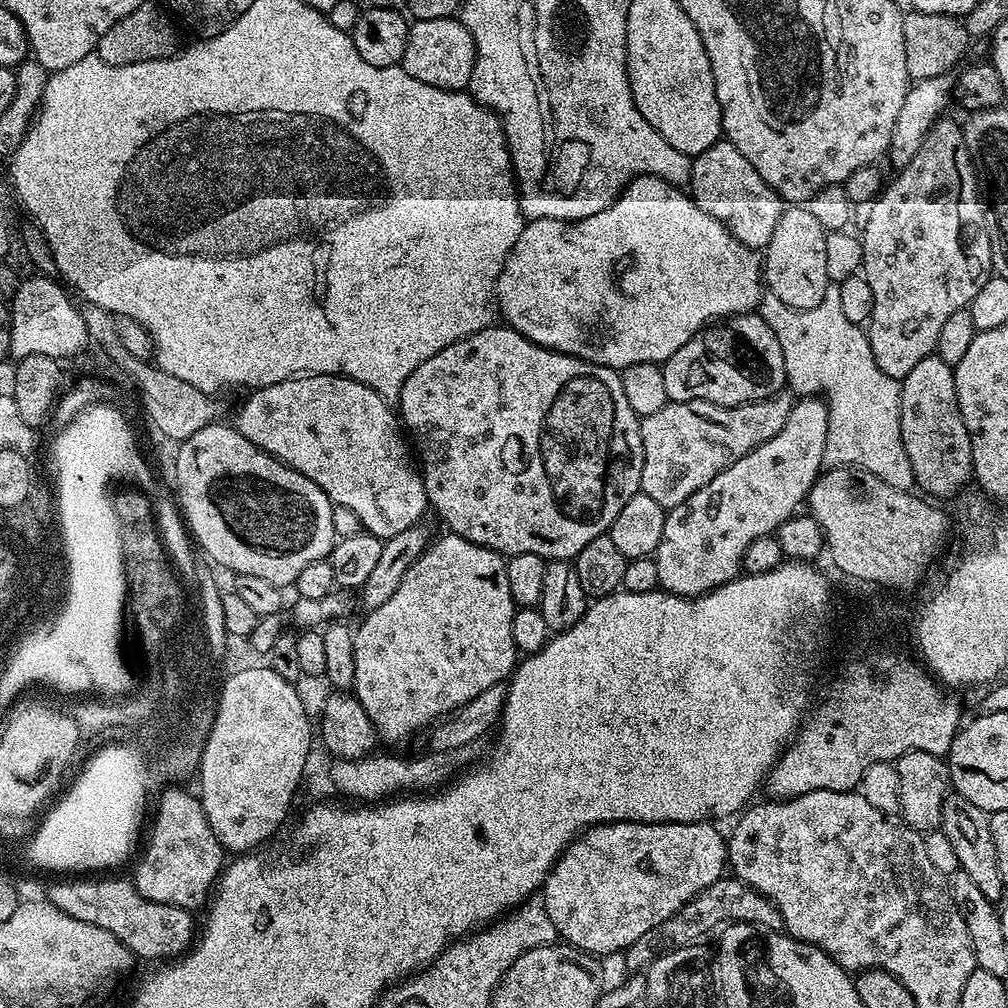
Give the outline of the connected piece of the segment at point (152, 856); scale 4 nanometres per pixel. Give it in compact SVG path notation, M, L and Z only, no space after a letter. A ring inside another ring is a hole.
M180 786L165 787L165 792L160 796L160 813L152 824L152 837L148 840L148 849L136 868L134 883L136 888L147 900L162 902L170 906L187 908L189 910L203 909L209 903L214 889L220 879L222 869L225 867L225 849L221 848L214 830L210 830L210 822L206 818L204 808L199 799L188 792L183 792Z

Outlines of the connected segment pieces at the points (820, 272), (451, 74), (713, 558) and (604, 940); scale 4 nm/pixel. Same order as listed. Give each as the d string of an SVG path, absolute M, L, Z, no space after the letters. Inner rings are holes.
M806 206L785 207L762 256L762 278L767 291L792 309L818 306L830 283L826 274L826 236L821 223L813 221L813 215Z
M426 18L412 20L408 26L406 50L402 54L399 67L410 74L410 78L418 78L418 82L426 82L426 86L441 88L447 92L459 92L467 89L470 78L474 74L476 61L476 43L459 19Z
M800 398L795 401L786 418L786 426L774 434L762 446L750 450L738 462L734 462L722 474L718 474L706 486L702 486L686 502L667 509L666 526L662 526L662 542L658 542L654 559L658 566L658 582L663 591L673 596L705 596L713 588L721 588L741 575L746 546L754 538L771 536L782 522L797 515L796 508L805 503L808 492L825 467L826 430L828 406L820 398Z
M613 820L611 824L595 824L593 828L581 832L568 845L568 849L557 858L556 864L544 880L542 899L546 906L546 914L550 914L550 922L554 922L556 927L557 937L563 943L571 944L573 948L580 948L583 952L588 952L591 956L597 958L605 958L604 956L610 955L611 952L623 953L634 942L638 942L638 938L642 938L642 934L646 934L646 930L658 928L662 922L666 922L666 918L673 916L683 904L690 902L699 892L706 890L706 886L710 886L714 881L721 879L725 875L726 861L728 859L726 836L723 831L720 833L715 828L716 826L712 822L698 824L642 824L639 820Z

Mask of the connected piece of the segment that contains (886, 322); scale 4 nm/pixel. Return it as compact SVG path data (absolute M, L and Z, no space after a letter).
M948 119L937 120L935 126L926 134L922 146L918 146L918 154L914 154L914 162L910 162L910 166L899 169L895 173L896 177L893 180L891 177L887 187L872 201L867 209L867 212L869 211L868 221L864 224L864 232L862 231L860 242L862 275L866 278L866 282L870 282L870 290L874 294L872 319L866 325L870 350L874 354L874 362L878 362L878 370L882 370L882 374L890 374L890 378L898 381L903 381L904 376L910 374L910 370L914 370L914 366L918 366L918 362L922 362L922 358L935 353L938 333L942 330L942 325L946 323L946 318L950 318L950 314L954 314L954 310L968 307L974 294L978 294L982 283L982 275L980 276L979 270L976 269L975 262L964 253L964 240L960 237L960 156L962 160L962 153L965 151L964 129L959 123L955 124L954 121Z

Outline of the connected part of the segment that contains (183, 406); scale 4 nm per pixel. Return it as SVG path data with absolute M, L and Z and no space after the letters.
M83 301L79 305L82 320L86 325L89 341L100 348L101 352L110 360L120 383L130 390L136 390L140 402L154 424L155 428L170 440L182 442L206 425L217 421L220 406L209 393L198 390L188 382L175 378L172 374L166 374L159 365L151 361L143 362L134 356L133 352L120 341L117 317L98 306L97 303Z

